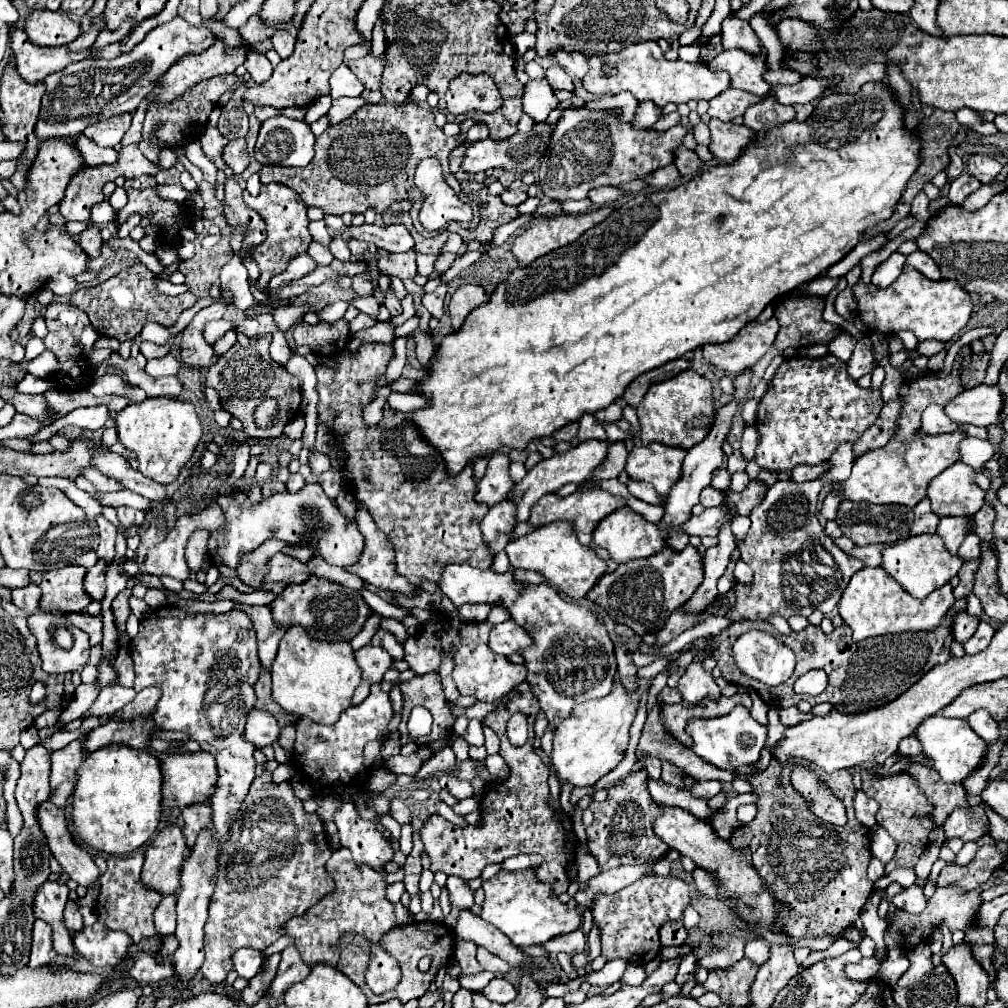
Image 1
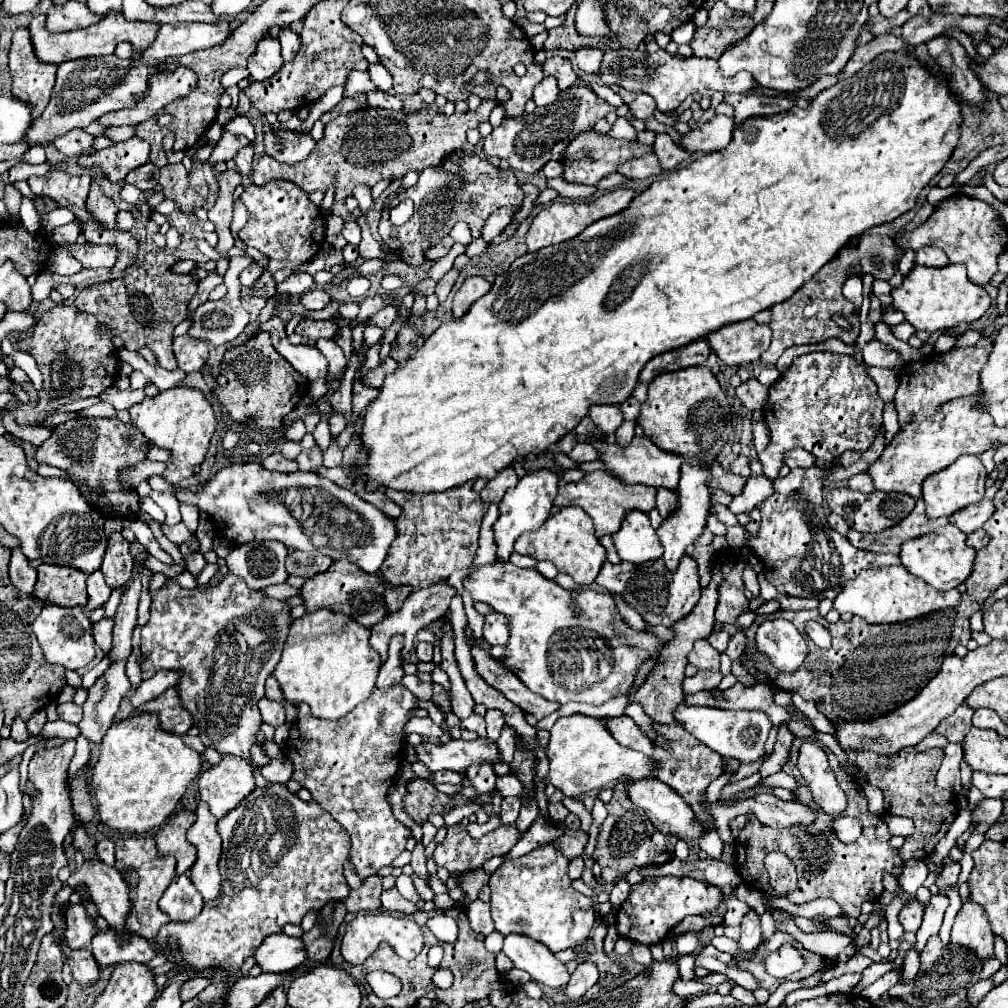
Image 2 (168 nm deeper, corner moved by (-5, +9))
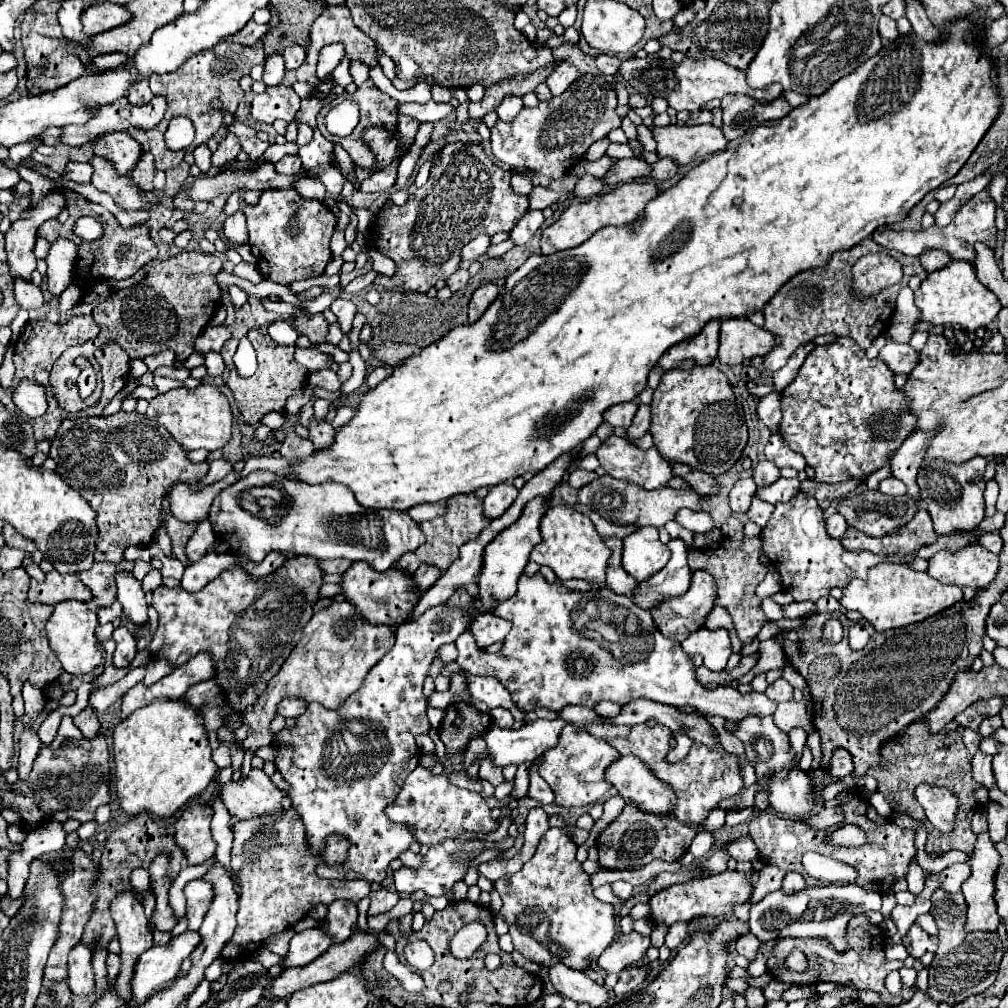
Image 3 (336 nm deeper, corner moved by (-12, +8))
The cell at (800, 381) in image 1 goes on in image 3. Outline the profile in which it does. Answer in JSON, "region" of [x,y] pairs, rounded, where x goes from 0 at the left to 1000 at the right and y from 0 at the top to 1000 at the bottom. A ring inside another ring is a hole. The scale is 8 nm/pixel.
{"region":[[[843,334],[808,345],[788,379],[776,387],[774,399],[776,419],[772,429],[782,444],[798,450],[812,478],[859,474],[909,427],[909,415],[901,407],[897,391],[887,385],[883,365],[873,355],[861,357]]]}

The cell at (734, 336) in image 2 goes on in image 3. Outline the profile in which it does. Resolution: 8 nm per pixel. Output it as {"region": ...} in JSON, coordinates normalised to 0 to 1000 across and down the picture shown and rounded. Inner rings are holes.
{"region":[[[742,315],[716,317],[714,321],[714,347],[712,357],[722,363],[736,361],[746,353],[758,353],[768,345],[770,333]]]}

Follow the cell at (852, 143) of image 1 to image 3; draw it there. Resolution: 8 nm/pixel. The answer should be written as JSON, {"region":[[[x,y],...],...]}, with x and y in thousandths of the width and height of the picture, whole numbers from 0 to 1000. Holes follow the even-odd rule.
{"region":[[[940,22],[935,42],[931,44],[921,44],[907,34],[891,36],[881,46],[877,46],[871,56],[855,63],[855,67],[843,75],[831,79],[831,83],[827,83],[827,87],[819,89],[815,95],[808,95],[798,105],[788,107],[780,117],[770,119],[768,125],[754,123],[742,129],[732,139],[722,141],[718,151],[708,153],[688,165],[675,181],[645,198],[645,202],[639,206],[637,218],[629,218],[629,222],[619,226],[601,224],[567,248],[558,248],[544,254],[526,254],[510,272],[504,274],[498,290],[494,292],[494,298],[490,298],[490,302],[478,312],[478,317],[450,325],[438,337],[419,345],[417,351],[405,355],[399,363],[393,363],[389,373],[359,393],[353,413],[343,423],[333,427],[331,444],[312,448],[308,454],[300,456],[300,460],[292,458],[286,472],[306,480],[337,478],[345,482],[353,496],[363,504],[403,506],[413,500],[438,498],[450,490],[470,488],[476,482],[486,484],[496,478],[508,478],[512,472],[520,472],[524,468],[532,470],[560,448],[577,442],[577,438],[585,435],[597,421],[597,409],[601,405],[615,399],[625,399],[641,385],[643,369],[665,343],[685,337],[700,323],[700,319],[708,315],[736,315],[744,310],[756,308],[764,300],[764,294],[768,294],[768,290],[772,290],[780,278],[786,278],[792,274],[792,270],[815,266],[815,262],[823,260],[827,250],[843,248],[847,242],[861,236],[871,224],[895,220],[923,188],[942,179],[956,165],[960,155],[982,127],[992,105],[990,87],[982,79],[984,60],[976,56],[972,48],[960,46],[956,42],[960,30],[970,34],[970,22]]]}

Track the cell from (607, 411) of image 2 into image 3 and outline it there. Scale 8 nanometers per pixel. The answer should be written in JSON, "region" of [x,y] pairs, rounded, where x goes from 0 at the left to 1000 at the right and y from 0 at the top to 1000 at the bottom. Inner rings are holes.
{"region":[[[627,397],[625,401],[611,401],[609,405],[603,405],[599,409],[599,417],[605,421],[605,423],[615,423],[615,425],[623,425],[629,411],[633,407],[633,399]]]}

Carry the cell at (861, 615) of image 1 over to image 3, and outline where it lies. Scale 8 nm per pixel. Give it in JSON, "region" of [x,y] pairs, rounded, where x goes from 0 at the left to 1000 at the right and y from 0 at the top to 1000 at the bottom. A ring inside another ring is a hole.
{"region":[[[875,558],[863,563],[859,575],[845,575],[841,581],[837,581],[837,591],[833,593],[833,599],[839,605],[851,605],[871,627],[877,627],[883,623],[895,623],[907,617],[915,617],[946,601],[954,593],[956,589],[952,583],[935,579],[923,573],[919,567],[907,567],[897,560]]]}

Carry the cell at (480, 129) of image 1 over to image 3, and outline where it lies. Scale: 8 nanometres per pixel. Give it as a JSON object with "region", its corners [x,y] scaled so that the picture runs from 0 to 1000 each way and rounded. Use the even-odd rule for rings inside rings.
{"region":[[[504,95],[498,99],[498,103],[494,105],[494,117],[496,119],[510,119],[512,113],[518,109],[518,97],[512,97],[512,95]]]}

